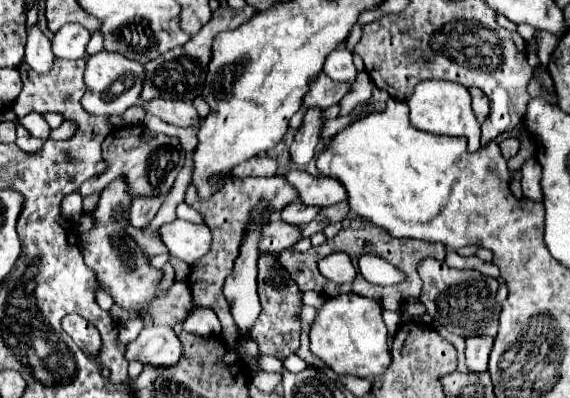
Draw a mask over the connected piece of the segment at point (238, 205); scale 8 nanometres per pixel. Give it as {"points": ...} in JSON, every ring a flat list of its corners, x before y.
{"points":[[278,174,272,176,272,178,248,178,248,180,236,180,236,176,230,176,228,184,224,184,224,188,220,188,220,192,216,192,216,196,212,196,212,200,206,200,206,202,198,200,196,192,192,192,192,186,186,192,186,204,192,206,194,210,198,210,202,214,202,218,206,220,208,228,212,230,212,248,204,258,194,262,194,266,190,270,190,276,188,276,188,284,190,284,190,290,192,290,194,302,198,306,212,308,216,312,220,324,222,324,220,338,226,346,226,354,222,356,222,360,226,364,234,364,240,356,236,352,238,332,236,332,236,326,232,324,232,314,230,314,228,302,222,294,222,286,224,286,226,276,232,272,232,264,238,256,240,240,242,240,242,234,244,234,244,226,250,218,250,212,262,198,266,198,270,202,270,210,280,210,280,208,296,202,298,192,290,182,286,182]]}

